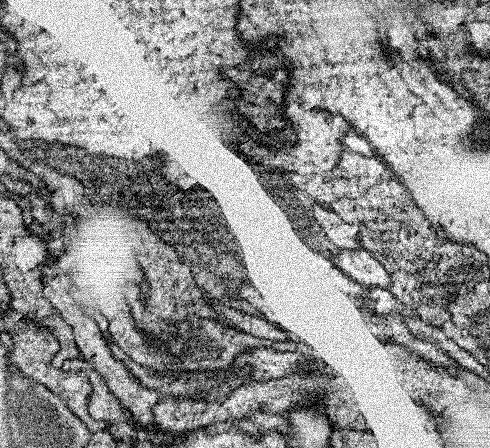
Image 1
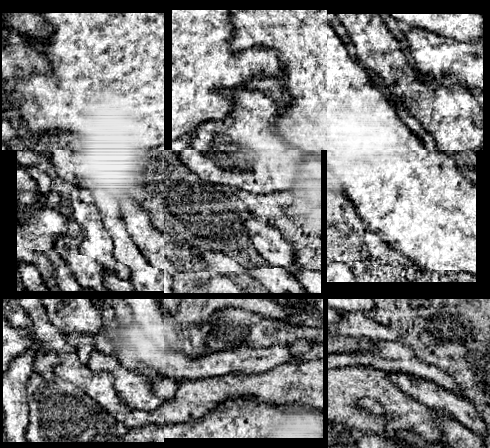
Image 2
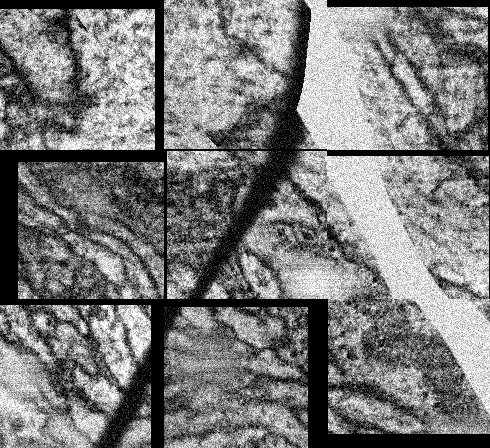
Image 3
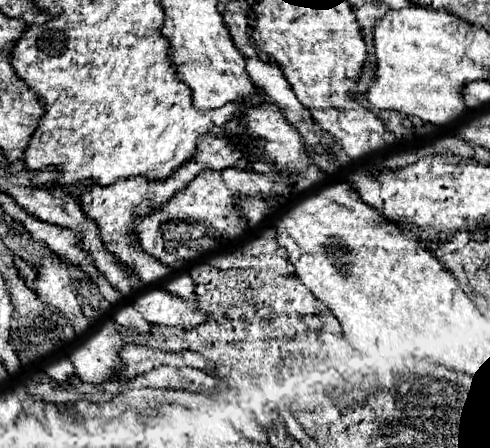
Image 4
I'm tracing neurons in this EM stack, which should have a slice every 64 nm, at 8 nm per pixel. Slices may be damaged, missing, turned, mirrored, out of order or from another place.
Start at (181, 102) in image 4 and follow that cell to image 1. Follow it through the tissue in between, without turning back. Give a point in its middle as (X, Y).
(147, 26)

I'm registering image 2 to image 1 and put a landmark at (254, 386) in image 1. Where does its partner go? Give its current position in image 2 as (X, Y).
(276, 373)

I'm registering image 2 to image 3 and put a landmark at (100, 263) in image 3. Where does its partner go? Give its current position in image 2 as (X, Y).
(71, 201)

